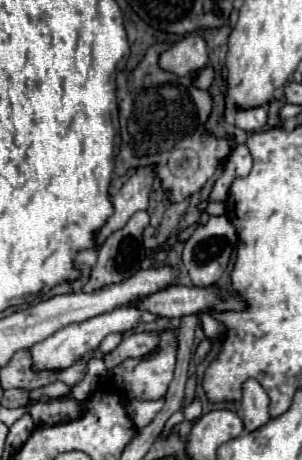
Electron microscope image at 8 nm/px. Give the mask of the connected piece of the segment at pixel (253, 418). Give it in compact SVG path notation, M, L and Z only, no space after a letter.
M253 378L245 380L245 384L243 384L241 418L243 418L247 432L261 428L269 420L269 396L261 388L261 384Z

